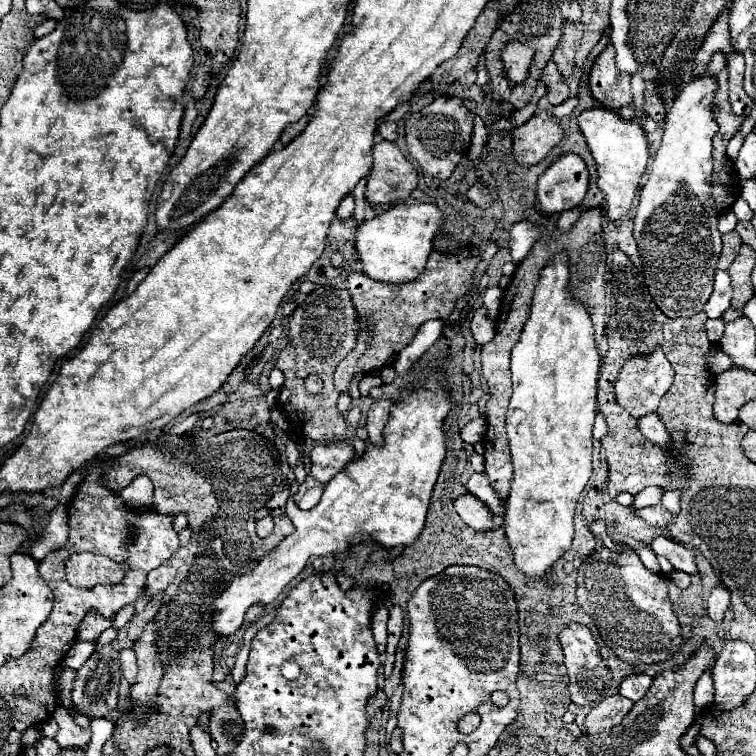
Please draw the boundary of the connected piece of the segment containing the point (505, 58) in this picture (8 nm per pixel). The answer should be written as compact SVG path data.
M510 41L502 49L502 63L504 63L504 75L508 75L510 85L522 85L528 77L530 63L534 59L532 47L520 41Z

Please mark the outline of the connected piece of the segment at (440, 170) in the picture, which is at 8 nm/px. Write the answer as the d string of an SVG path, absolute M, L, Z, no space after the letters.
M440 95L428 107L408 117L406 149L410 157L418 161L424 175L424 183L428 187L436 189L440 187L442 181L446 181L452 175L454 167L470 147L472 125L474 125L474 111L470 111L464 105L464 99L458 95Z

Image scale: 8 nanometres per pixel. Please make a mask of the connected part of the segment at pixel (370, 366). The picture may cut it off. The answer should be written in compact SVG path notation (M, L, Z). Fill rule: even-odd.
M462 249L454 255L440 255L432 253L428 257L426 269L420 273L418 279L402 285L382 283L374 281L364 273L350 273L348 275L348 291L352 295L354 307L358 309L358 315L372 323L370 331L360 331L356 347L350 351L350 355L336 367L334 383L338 393L346 391L350 387L354 373L368 373L382 369L384 365L392 365L400 349L404 349L416 335L418 327L428 319L448 319L454 311L456 299L462 297L470 285L472 285L472 273L478 265L480 257L472 255L470 249Z

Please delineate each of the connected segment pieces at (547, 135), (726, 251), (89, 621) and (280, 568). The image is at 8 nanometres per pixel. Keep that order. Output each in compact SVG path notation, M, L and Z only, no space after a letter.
M536 111L522 127L512 129L512 153L520 167L530 167L548 157L562 141L564 129L550 111Z
M730 231L730 233L722 235L722 241L724 241L724 249L722 249L722 255L720 255L720 261L718 261L718 269L728 269L732 265L732 261L736 259L738 251L740 251L742 239L736 231Z
M90 611L84 617L84 621L80 623L80 627L78 627L78 639L80 641L94 641L94 639L98 639L104 629L112 627L112 621L114 621L114 617L106 619L98 611Z
M434 371L420 383L420 389L408 395L406 401L398 401L392 407L390 419L384 427L382 447L366 445L364 453L350 461L346 469L324 485L324 493L318 505L310 511L300 511L290 499L286 515L294 523L294 533L284 537L260 563L246 575L236 577L212 603L214 633L230 637L244 623L246 611L256 605L270 605L282 593L282 589L304 569L306 559L324 555L342 555L358 539L370 535L384 547L408 547L412 545L426 521L432 487L438 479L440 467L446 457L446 437L442 425L452 409L450 397L442 385L444 373Z

